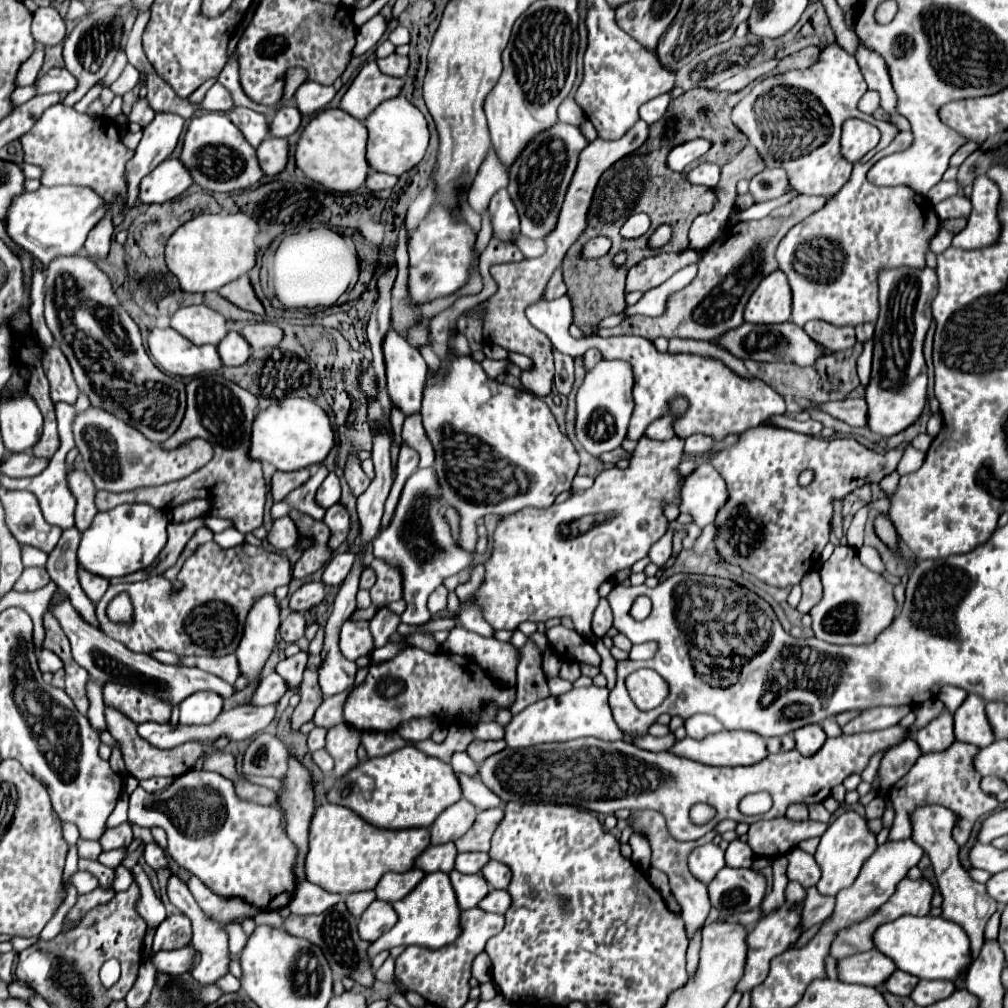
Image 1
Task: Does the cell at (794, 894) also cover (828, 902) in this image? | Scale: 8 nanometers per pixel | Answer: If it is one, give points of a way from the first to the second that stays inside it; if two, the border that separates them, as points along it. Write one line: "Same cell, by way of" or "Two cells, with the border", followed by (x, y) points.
Two cells, with the border (803, 931), (801, 915), (802, 908), (804, 907), (804, 902), (807, 896), (806, 888)

